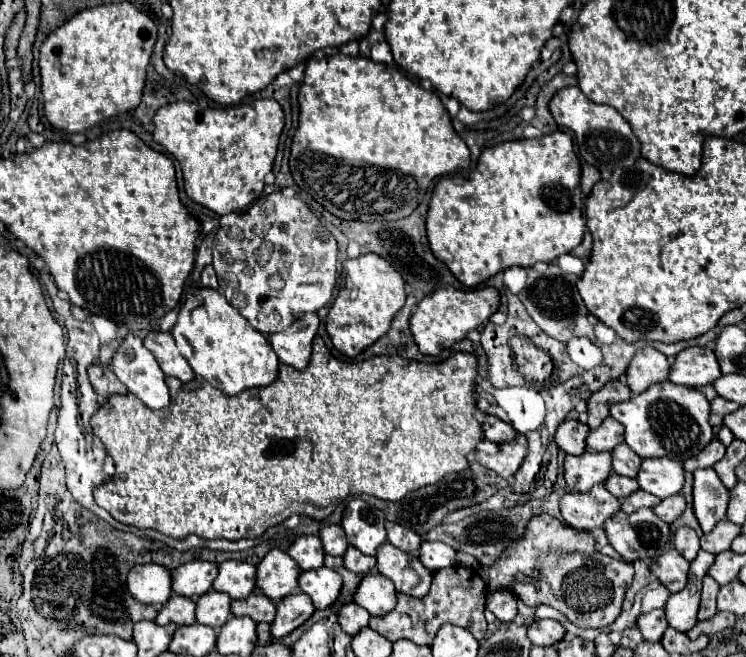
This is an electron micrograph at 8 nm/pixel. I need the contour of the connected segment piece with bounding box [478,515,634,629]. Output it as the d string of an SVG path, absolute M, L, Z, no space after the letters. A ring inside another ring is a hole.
M536 515L524 537L512 543L492 567L480 567L478 573L490 591L508 587L528 607L546 603L562 611L574 625L592 629L602 629L616 621L634 579L634 567L628 561L616 561L594 549L592 533L572 529L550 515ZM518 571L536 579L538 585L518 583L514 579Z

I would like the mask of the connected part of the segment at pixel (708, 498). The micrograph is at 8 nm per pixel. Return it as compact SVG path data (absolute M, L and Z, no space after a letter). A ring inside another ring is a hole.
M714 469L694 471L694 513L700 521L704 533L726 517L728 509L728 489L720 483Z

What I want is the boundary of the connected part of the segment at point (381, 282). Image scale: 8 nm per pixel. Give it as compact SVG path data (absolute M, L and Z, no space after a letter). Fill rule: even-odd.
M376 253L360 255L358 259L346 259L342 263L342 269L344 287L330 307L326 331L340 353L356 357L388 333L392 319L406 303L406 283L402 275L392 267L392 263L388 263L384 257Z

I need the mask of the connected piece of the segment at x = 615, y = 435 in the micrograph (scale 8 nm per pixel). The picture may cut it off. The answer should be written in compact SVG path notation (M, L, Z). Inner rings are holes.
M612 417L604 419L604 423L598 429L590 431L586 439L590 451L612 451L622 441L624 441L624 427L620 427L620 423L616 423Z

